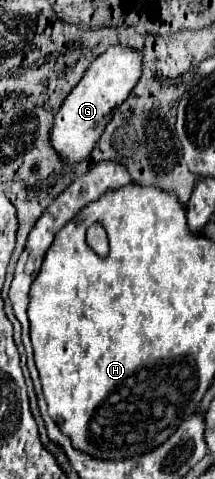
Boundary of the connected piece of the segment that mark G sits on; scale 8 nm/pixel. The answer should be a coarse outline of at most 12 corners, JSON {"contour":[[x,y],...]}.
{"contour":[[108,48],[50,126],[62,162],[92,154],[142,72],[140,52]]}

